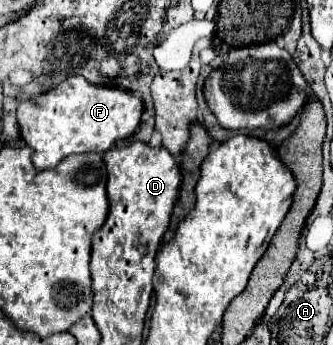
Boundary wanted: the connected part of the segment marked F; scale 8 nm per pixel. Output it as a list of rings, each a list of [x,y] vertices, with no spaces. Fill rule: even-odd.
[[[75,75],[67,77],[55,89],[37,97],[21,101],[17,107],[17,123],[23,141],[33,149],[35,169],[53,169],[63,157],[71,153],[99,153],[103,155],[117,141],[129,139],[141,121],[143,103],[131,91],[117,87],[91,85],[87,79]]]

